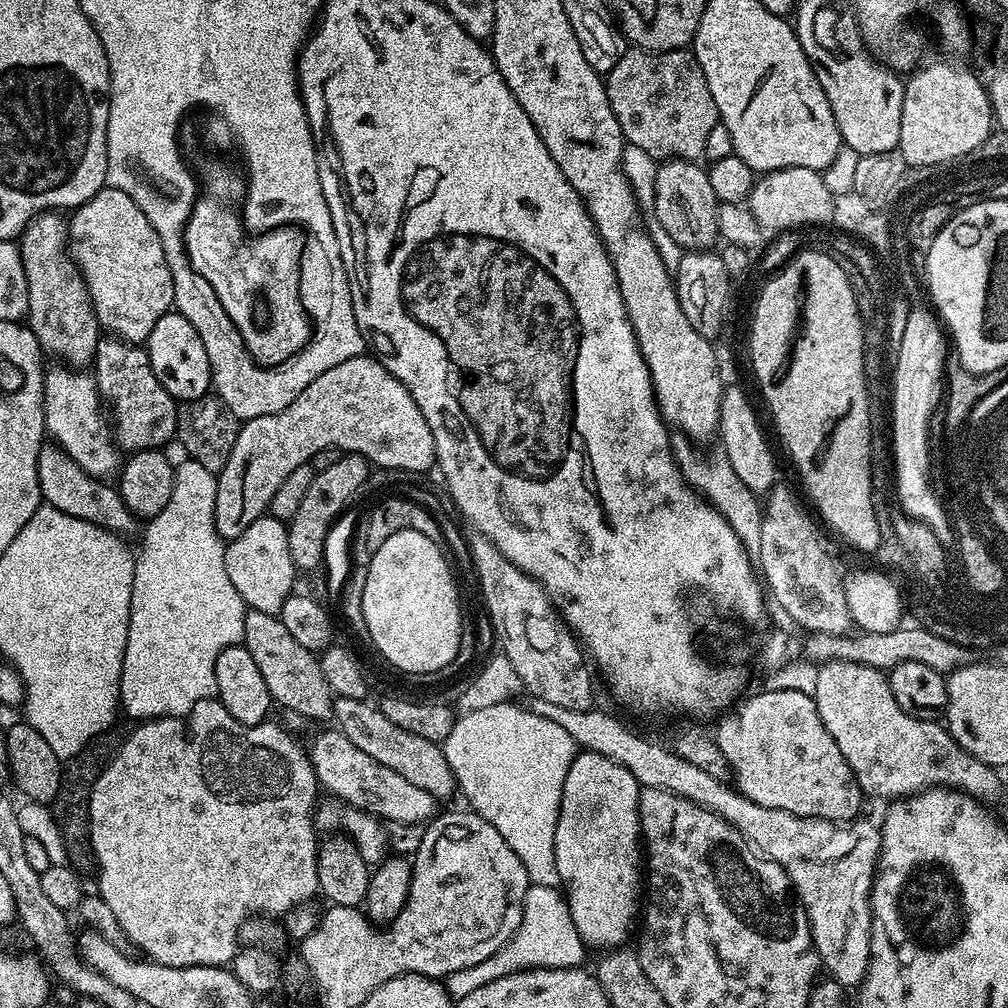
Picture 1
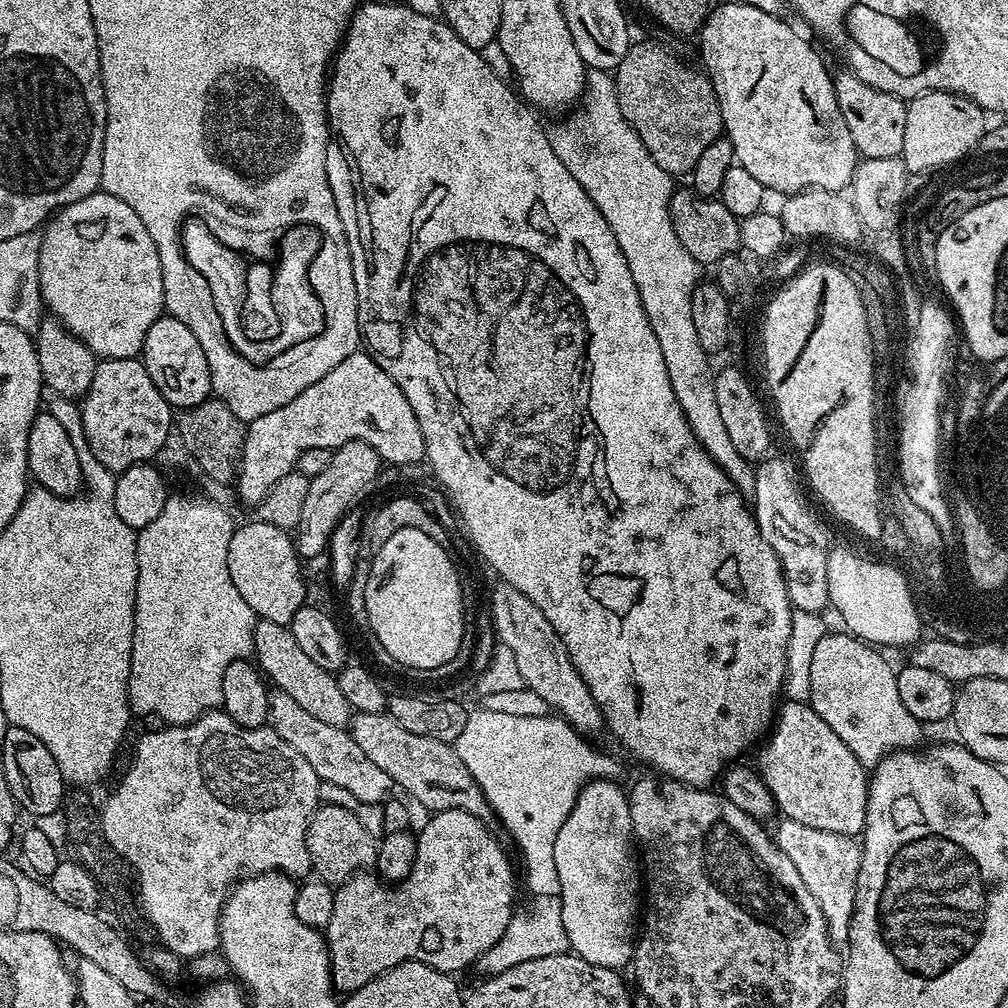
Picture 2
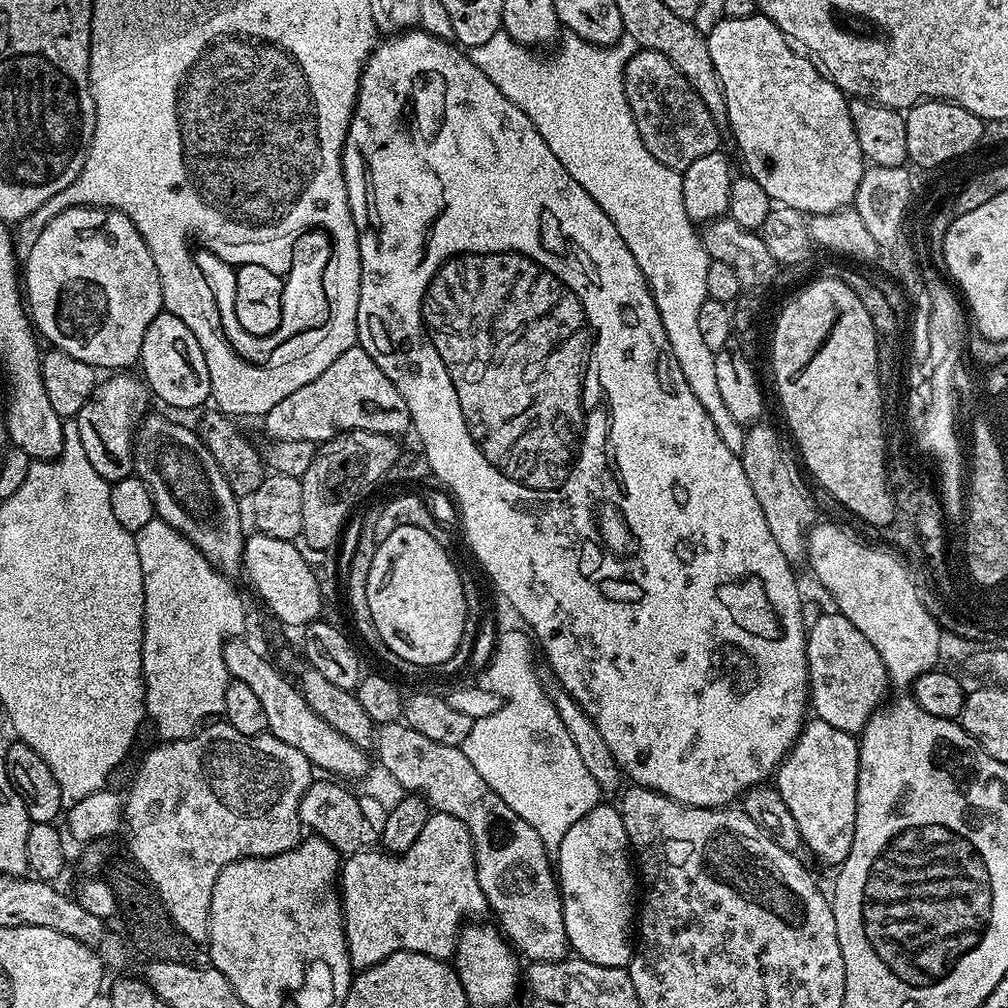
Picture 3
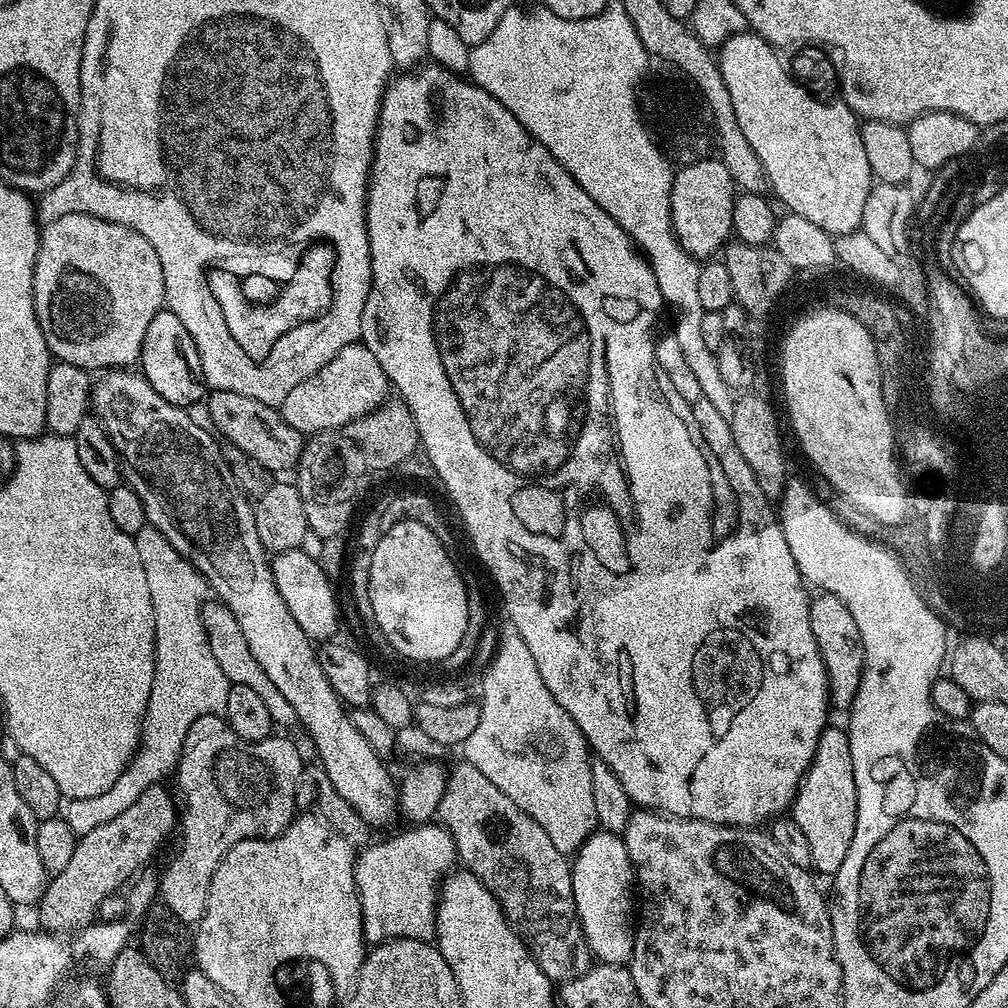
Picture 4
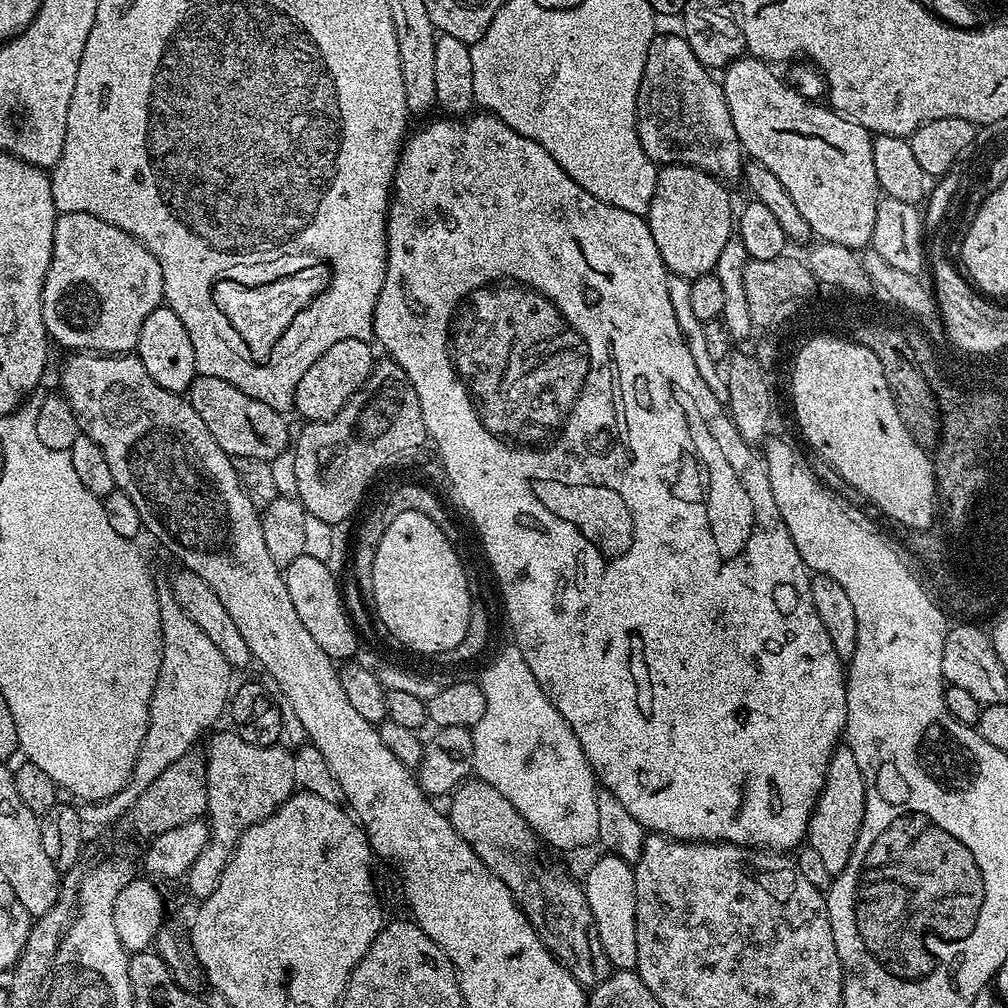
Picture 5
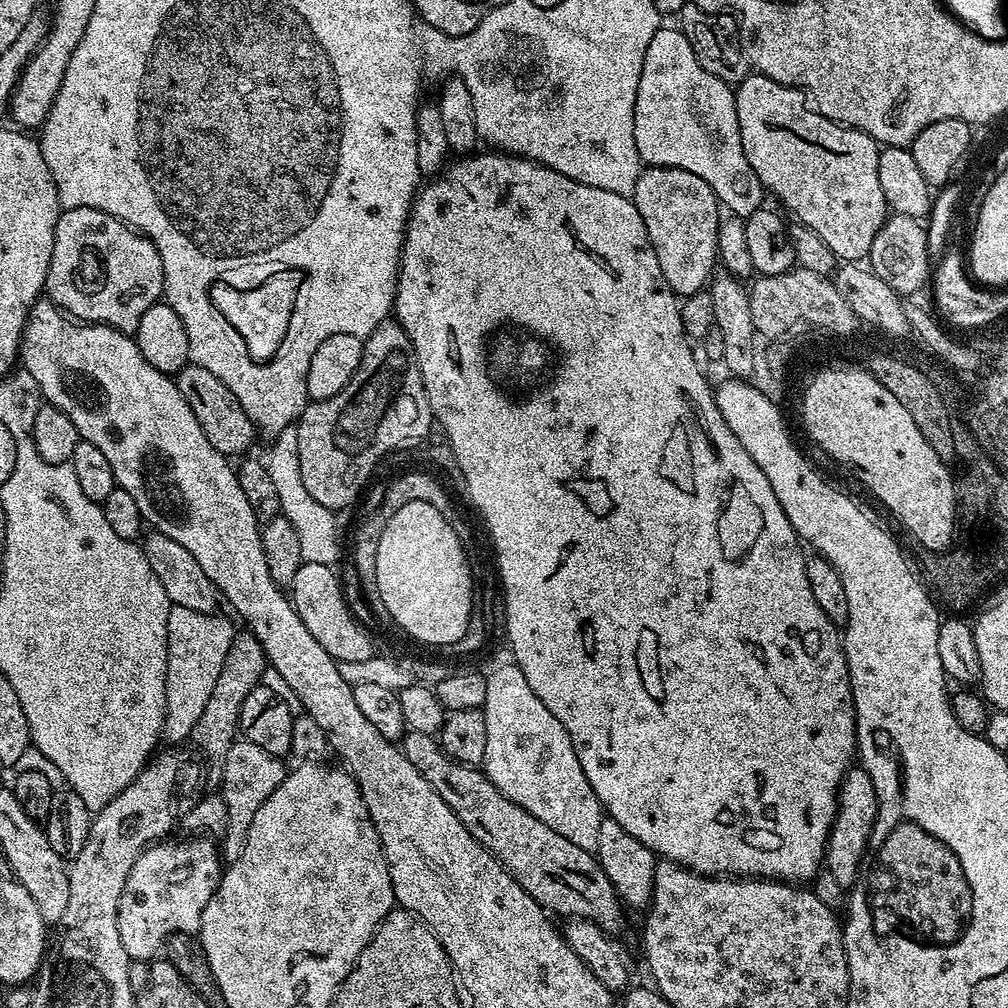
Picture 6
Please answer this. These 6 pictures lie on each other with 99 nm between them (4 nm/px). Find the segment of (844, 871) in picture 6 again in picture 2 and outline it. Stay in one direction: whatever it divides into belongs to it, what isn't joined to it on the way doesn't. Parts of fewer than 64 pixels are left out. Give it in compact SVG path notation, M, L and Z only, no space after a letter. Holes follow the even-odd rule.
M792 700L782 704L758 765L775 807L784 811L787 819L802 822L802 826L859 837L866 822L870 779L866 765L854 758L846 742L818 718L811 704Z

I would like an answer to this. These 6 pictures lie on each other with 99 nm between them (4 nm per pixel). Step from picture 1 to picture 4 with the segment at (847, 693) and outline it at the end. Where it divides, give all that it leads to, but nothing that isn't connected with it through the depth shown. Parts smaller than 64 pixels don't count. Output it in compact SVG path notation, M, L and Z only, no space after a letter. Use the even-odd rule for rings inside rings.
M821 591L811 597L808 609L810 610L810 630L814 630L814 644L820 651L820 660L826 666L828 675L828 698L833 709L847 710L858 694L858 686L862 682L864 673L864 647L862 634L858 634L858 626L854 617L842 598L834 594Z

